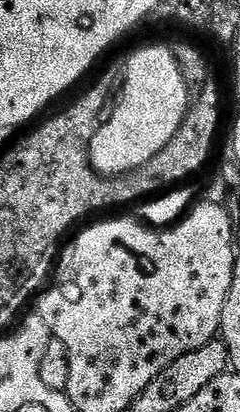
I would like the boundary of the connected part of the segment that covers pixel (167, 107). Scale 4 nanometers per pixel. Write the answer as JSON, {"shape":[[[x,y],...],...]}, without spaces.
{"shape":[[[150,45],[147,49],[136,50],[126,61],[126,78],[122,81],[122,94],[119,95],[118,102],[116,102],[117,97],[113,102],[113,105],[115,105],[114,110],[110,113],[110,118],[108,118],[108,113],[105,120],[99,124],[98,130],[94,132],[94,138],[90,140],[90,166],[97,173],[101,173],[103,177],[121,177],[123,173],[131,173],[133,169],[139,169],[141,165],[147,165],[149,161],[155,160],[159,155],[165,154],[170,148],[170,143],[173,141],[176,131],[182,126],[182,121],[192,109],[192,89],[190,93],[189,87],[186,86],[186,81],[188,82],[187,74],[178,66],[178,58],[173,48],[165,49],[162,45]]]}

